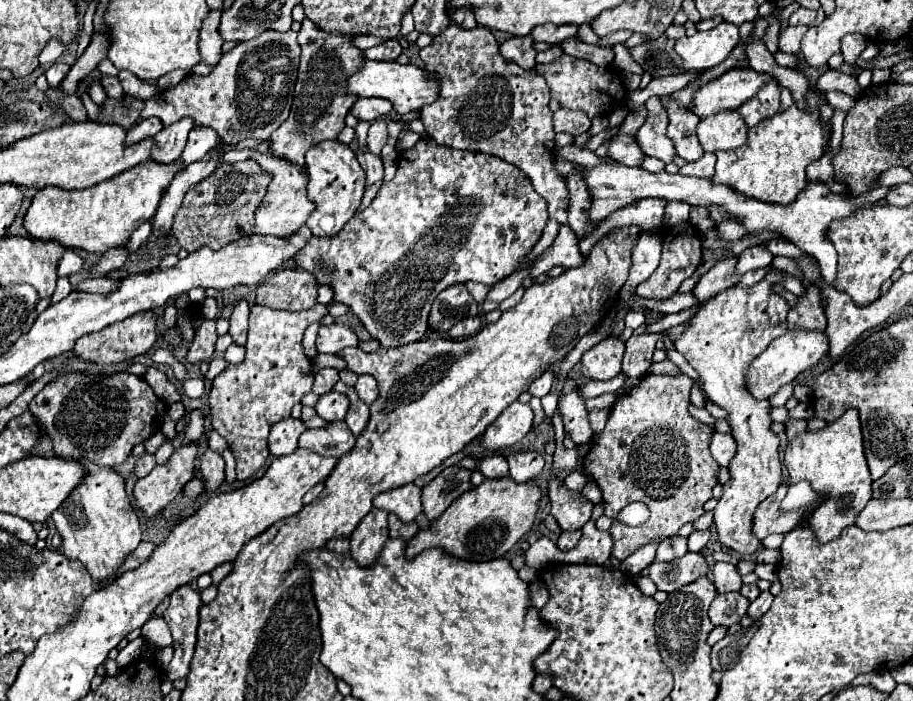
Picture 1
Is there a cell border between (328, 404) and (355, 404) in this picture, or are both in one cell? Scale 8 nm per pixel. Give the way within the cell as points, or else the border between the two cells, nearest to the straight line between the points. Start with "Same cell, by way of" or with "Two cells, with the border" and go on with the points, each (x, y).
Two cells, with the border (332, 391), (341, 393), (341, 395), (345, 395), (345, 397), (349, 399), (349, 410), (347, 411), (344, 420)

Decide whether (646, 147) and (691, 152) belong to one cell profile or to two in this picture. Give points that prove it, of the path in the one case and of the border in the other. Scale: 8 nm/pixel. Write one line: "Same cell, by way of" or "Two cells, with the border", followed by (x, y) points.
Two cells, with the border (660, 98), (669, 118), (666, 134), (673, 141), (677, 156)

